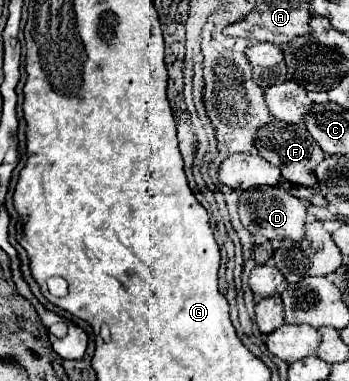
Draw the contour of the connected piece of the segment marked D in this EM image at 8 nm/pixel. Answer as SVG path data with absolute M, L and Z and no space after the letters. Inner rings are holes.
M254 187L240 193L240 221L252 235L264 235L270 241L300 241L306 237L306 207L302 201L280 187Z

